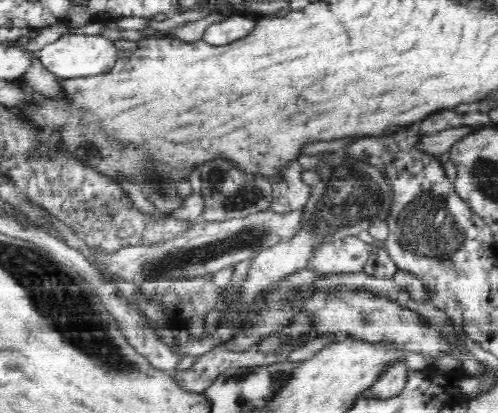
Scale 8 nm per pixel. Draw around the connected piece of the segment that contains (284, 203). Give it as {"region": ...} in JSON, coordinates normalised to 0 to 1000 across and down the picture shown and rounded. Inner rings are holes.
{"region":[[[580,395],[568,409],[572,433],[560,448],[546,448],[546,489],[538,506],[552,516],[580,516],[612,501],[624,467],[624,450],[604,436],[608,409],[596,395]]]}

